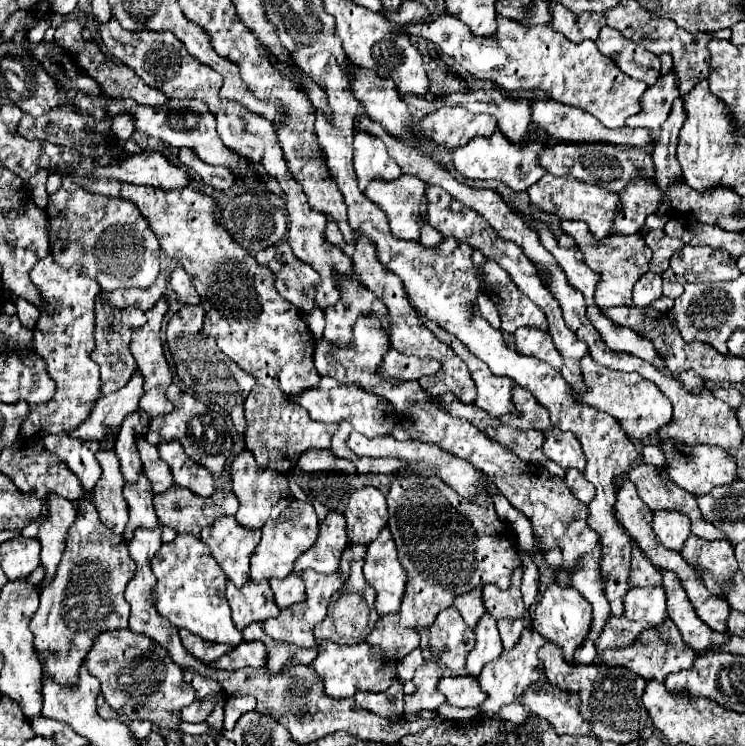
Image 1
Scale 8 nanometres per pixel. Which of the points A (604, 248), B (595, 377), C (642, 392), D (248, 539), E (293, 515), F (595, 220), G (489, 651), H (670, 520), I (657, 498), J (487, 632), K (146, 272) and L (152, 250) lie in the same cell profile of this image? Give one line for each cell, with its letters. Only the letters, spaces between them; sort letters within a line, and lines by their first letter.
A
B C
D
E
F
G J
H
I
K L

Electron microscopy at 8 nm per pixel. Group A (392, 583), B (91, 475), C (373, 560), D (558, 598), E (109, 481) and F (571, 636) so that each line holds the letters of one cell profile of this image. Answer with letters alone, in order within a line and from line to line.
A C
B
D F
E

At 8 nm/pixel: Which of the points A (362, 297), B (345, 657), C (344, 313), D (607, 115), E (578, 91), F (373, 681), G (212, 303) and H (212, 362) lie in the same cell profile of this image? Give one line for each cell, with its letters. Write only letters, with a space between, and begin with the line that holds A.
A C
B F
D E
G
H

